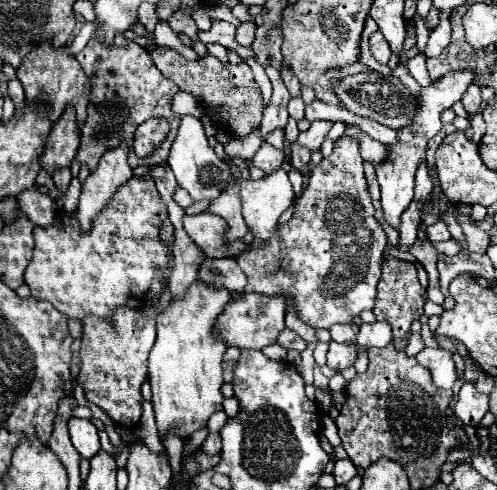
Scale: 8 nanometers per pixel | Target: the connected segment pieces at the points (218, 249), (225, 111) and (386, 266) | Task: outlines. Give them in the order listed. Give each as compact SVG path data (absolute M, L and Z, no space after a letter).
M203 212L197 216L185 216L183 226L187 234L193 238L193 242L209 256L209 258L237 258L245 250L249 250L249 244L243 240L225 242L225 228L227 222L221 216Z
M159 46L157 50L153 50L151 60L159 68L159 72L165 78L169 78L171 82L175 82L177 86L181 86L181 90L193 92L201 102L207 100L207 106L211 106L211 108L221 106L221 116L213 116L213 120L229 136L241 136L243 138L261 124L261 118L263 118L261 90L253 80L251 68L245 62L241 62L239 66L227 68L211 54L203 56L197 62L189 62L179 52L165 48L165 46Z
M389 258L383 262L383 274L377 284L377 302L373 314L377 320L385 320L393 328L393 344L399 351L404 351L408 344L408 333L414 320L423 314L423 304L427 300L427 290L419 284L417 270L411 262L403 262L397 258Z

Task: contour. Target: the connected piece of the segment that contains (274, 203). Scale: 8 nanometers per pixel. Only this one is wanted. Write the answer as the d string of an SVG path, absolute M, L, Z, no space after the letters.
M283 168L261 180L239 180L243 218L261 240L271 240L279 216L293 204L295 194Z

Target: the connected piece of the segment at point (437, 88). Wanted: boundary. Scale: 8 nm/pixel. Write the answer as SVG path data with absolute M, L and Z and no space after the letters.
M457 70L435 80L431 86L421 88L417 96L417 112L413 116L413 122L397 130L397 144L391 144L387 160L377 164L375 172L377 172L377 182L381 186L381 206L383 206L383 214L389 226L399 228L399 218L409 206L409 202L413 200L415 172L417 172L417 166L425 158L427 140L431 140L441 130L441 112L451 108L455 102L459 102L461 96L467 92L467 88L473 84L473 80L475 80L473 70Z

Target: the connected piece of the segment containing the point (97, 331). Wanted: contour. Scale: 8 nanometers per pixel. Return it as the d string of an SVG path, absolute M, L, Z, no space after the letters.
M119 308L111 320L89 316L81 324L81 372L77 382L83 386L85 398L99 406L113 422L125 428L137 426L143 412L141 384L147 380L147 358L155 344L155 318L147 318L139 310Z

